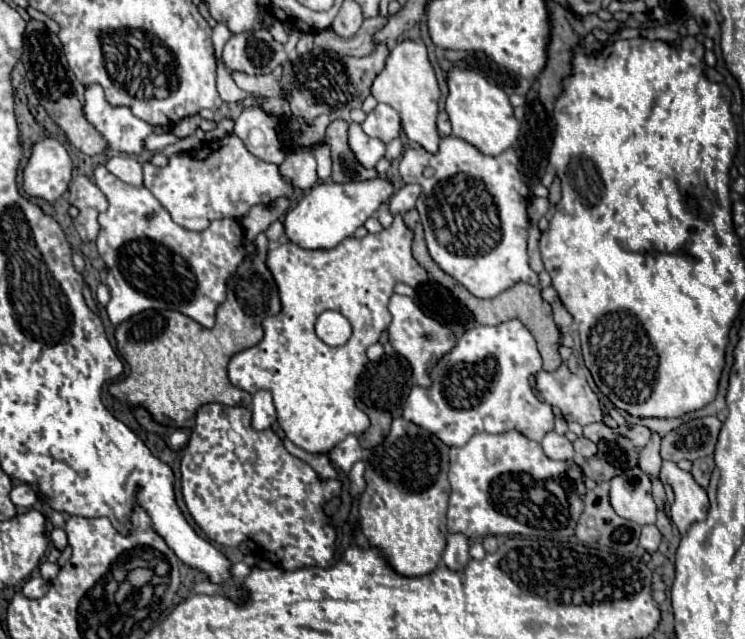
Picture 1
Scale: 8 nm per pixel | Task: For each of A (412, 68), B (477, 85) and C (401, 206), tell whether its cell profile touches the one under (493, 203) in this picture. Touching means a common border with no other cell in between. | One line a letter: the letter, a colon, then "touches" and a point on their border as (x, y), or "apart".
A: touches (425, 148)
B: touches (478, 148)
C: touches (421, 188)

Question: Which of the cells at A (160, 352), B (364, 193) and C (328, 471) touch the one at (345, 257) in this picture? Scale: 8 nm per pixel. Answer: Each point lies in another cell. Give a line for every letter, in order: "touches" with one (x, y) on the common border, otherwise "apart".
A: touches (261, 325)
B: touches (316, 248)
C: touches (302, 448)

